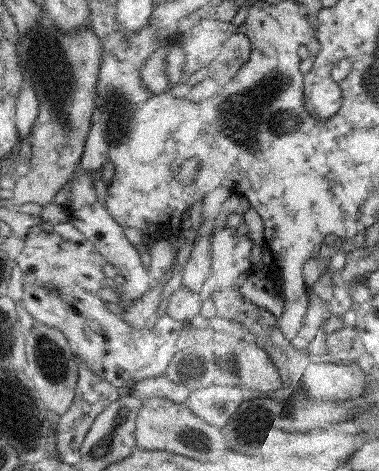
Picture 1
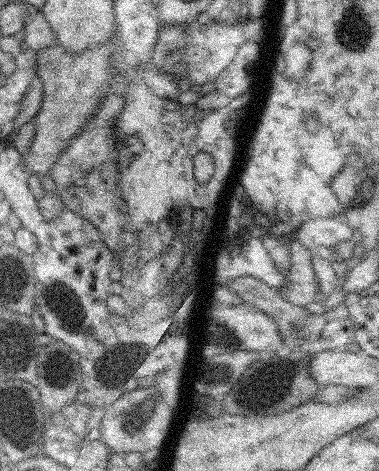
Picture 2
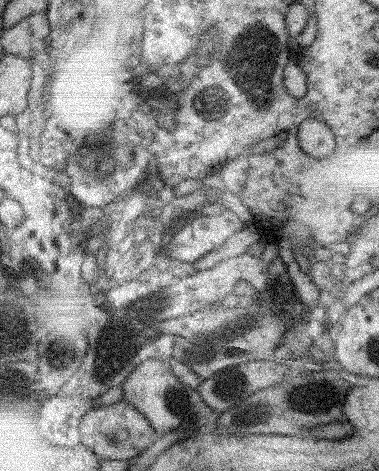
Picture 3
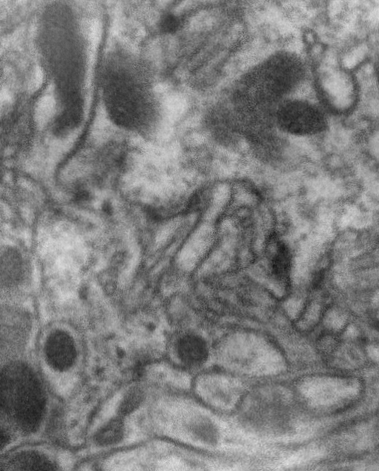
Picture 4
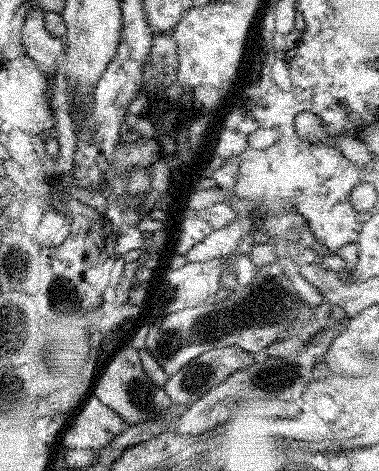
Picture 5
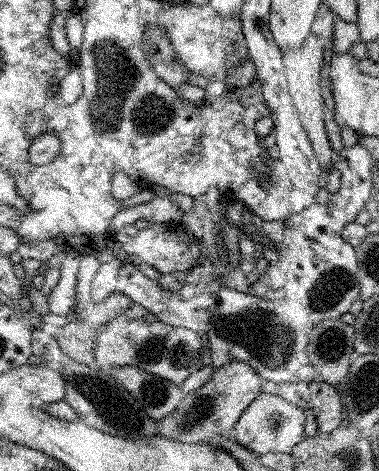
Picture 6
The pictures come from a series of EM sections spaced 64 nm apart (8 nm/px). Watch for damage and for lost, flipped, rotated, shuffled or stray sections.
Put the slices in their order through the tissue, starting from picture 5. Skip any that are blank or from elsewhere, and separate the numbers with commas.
5, 3, 6, 2, 1, 4

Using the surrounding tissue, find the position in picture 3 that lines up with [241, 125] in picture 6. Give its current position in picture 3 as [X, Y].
[129, 114]

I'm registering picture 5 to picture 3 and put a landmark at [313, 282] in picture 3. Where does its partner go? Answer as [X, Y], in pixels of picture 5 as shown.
[313, 287]

